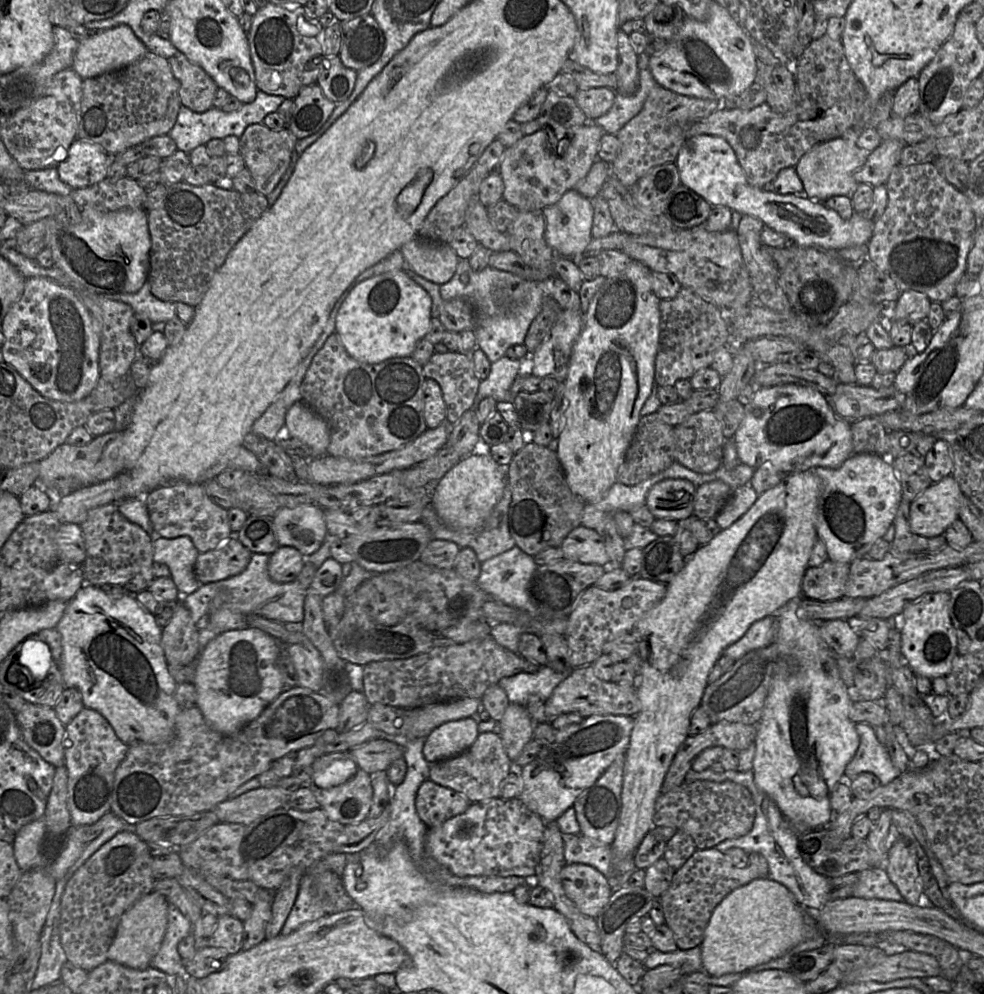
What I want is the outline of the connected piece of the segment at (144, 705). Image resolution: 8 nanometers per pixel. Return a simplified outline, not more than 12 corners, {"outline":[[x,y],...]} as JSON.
{"outline":[[84,584],[55,629],[64,685],[120,740],[174,738],[162,628]]}

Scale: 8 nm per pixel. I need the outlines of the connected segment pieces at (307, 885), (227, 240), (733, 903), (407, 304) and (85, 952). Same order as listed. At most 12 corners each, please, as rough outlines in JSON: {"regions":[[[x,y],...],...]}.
{"regions":[[[314,875],[302,877],[297,898],[281,929],[289,935],[327,915],[311,895]],[[166,186],[147,282],[195,308],[265,196]],[[769,877],[732,890],[701,942],[709,976],[746,974],[808,933],[832,937]],[[405,271],[356,286],[335,325],[355,360],[410,357],[431,297]],[[122,831],[63,892],[61,945],[89,973],[153,891],[147,842]]]}

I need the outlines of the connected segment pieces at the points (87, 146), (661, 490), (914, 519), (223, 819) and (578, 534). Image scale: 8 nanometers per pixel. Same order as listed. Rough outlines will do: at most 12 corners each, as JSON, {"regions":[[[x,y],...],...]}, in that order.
{"regions":[[[75,139],[56,166],[72,189],[107,177],[112,156],[100,145]],[[686,479],[650,488],[646,505],[656,519],[693,514],[696,488]],[[952,474],[909,508],[913,534],[943,535],[959,518],[963,492]],[[258,788],[216,805],[220,823],[250,825],[290,794]],[[576,527],[560,548],[564,559],[612,566],[604,537]]]}

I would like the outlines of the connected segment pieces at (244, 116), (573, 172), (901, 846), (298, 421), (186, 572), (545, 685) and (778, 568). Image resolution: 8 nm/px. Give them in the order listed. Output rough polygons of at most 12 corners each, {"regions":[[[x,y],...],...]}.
{"regions":[[[258,90],[230,113],[182,105],[167,135],[188,154],[212,139],[240,138],[285,99]],[[593,122],[553,128],[505,149],[502,199],[543,211],[588,174],[607,134]],[[903,836],[883,867],[904,902],[919,906],[925,895],[916,851]],[[303,401],[287,411],[285,430],[314,457],[328,455],[329,427]],[[154,537],[153,563],[168,566],[178,594],[201,584],[188,537]],[[545,665],[535,673],[504,677],[497,684],[510,703],[544,703],[573,669]],[[786,474],[630,631],[641,660],[616,865],[708,675],[802,596],[821,481]]]}

